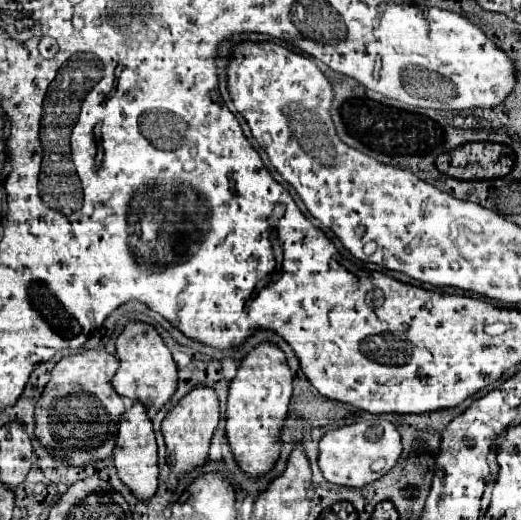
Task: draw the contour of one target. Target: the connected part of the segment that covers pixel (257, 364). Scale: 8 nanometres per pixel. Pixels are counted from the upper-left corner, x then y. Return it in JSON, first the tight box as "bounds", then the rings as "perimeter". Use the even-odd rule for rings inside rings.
{"bounds":[227,341,291,477],"perimeter":[[[263,341],[255,345],[247,357],[241,359],[235,379],[229,381],[227,399],[227,439],[239,467],[249,475],[257,477],[267,473],[279,457],[279,429],[287,415],[291,399],[291,369],[287,357],[279,345]]]}

